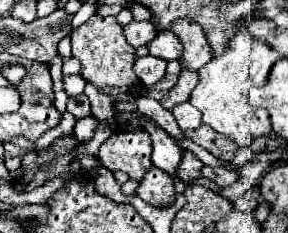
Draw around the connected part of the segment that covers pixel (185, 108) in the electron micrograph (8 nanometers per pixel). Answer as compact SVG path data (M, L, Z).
M182 102L178 106L172 108L172 114L178 122L178 126L188 126L188 128L198 128L200 122L200 112L190 104L190 102Z

